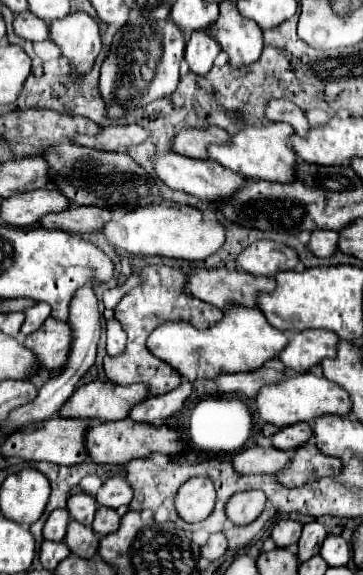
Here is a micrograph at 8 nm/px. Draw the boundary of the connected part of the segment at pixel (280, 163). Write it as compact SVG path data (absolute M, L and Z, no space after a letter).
M271 123L261 127L247 125L239 133L231 135L231 145L209 145L209 157L247 179L293 181L293 165L297 165L297 155L289 145L289 137L293 133L293 127L287 123Z

